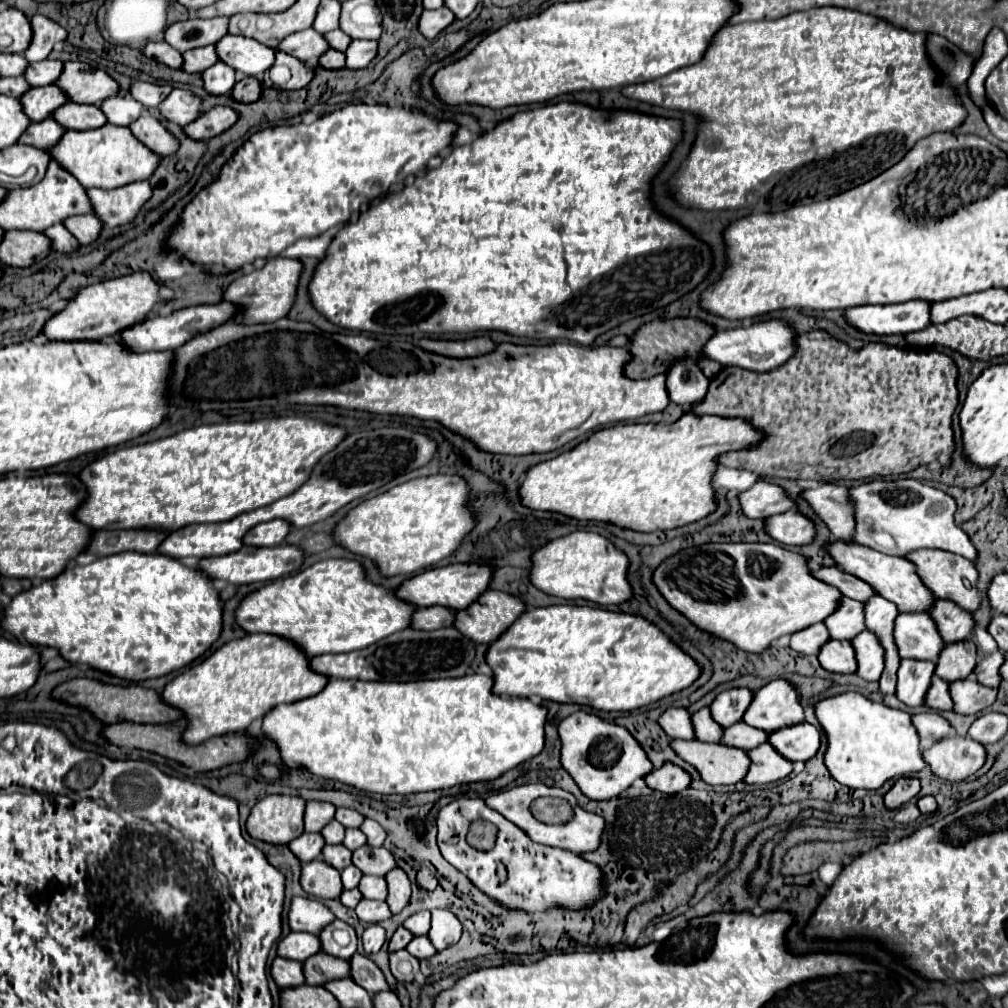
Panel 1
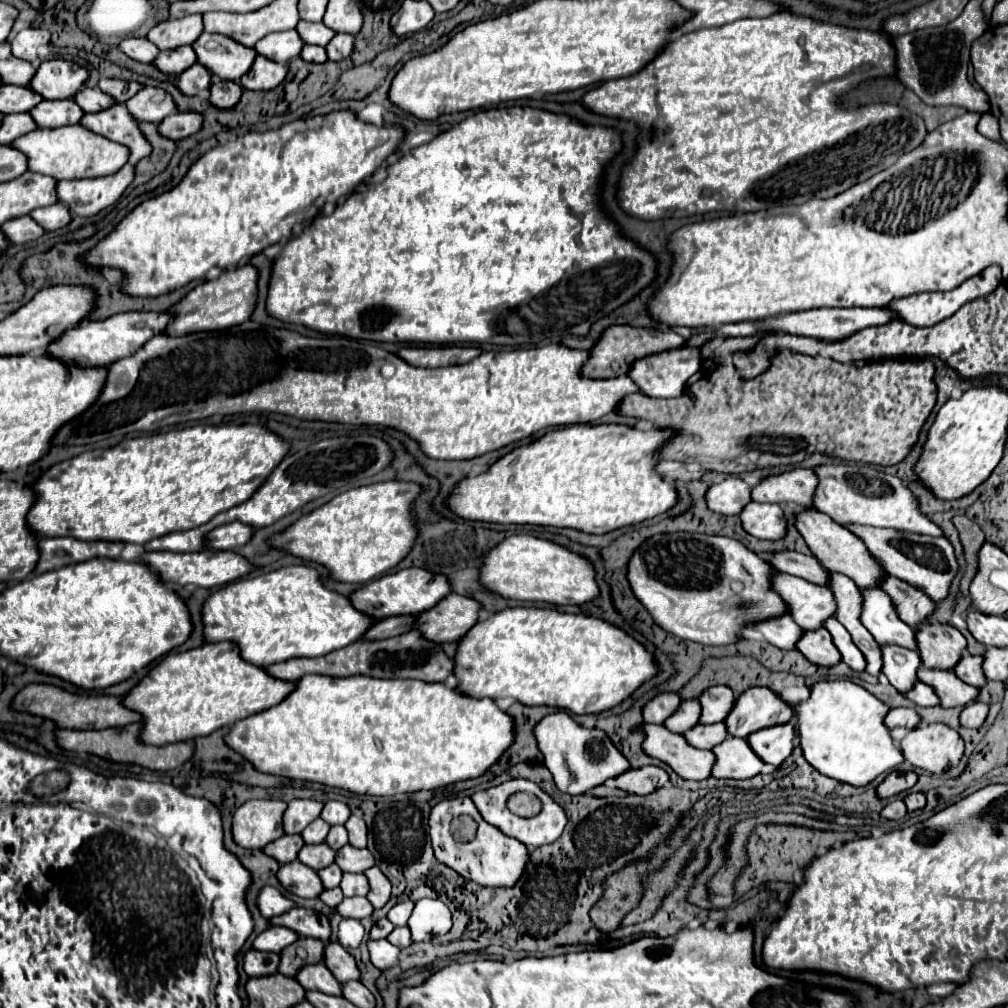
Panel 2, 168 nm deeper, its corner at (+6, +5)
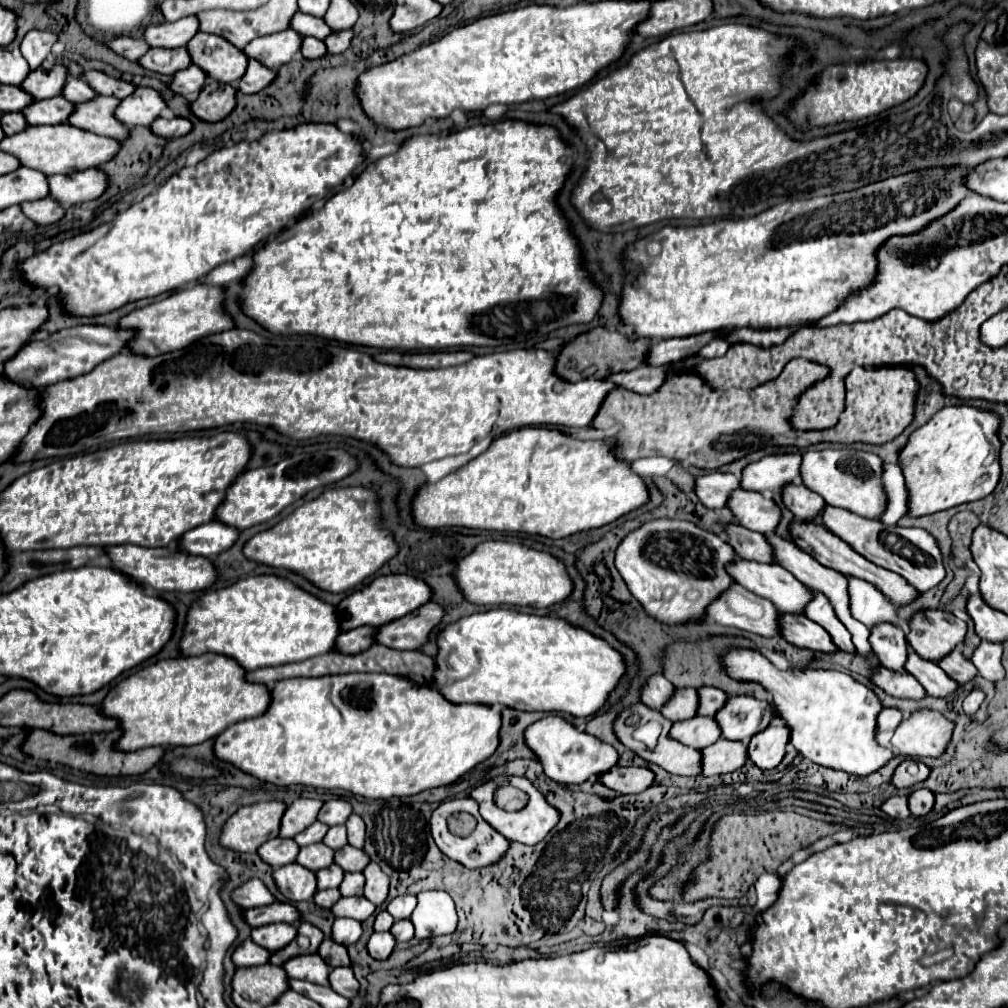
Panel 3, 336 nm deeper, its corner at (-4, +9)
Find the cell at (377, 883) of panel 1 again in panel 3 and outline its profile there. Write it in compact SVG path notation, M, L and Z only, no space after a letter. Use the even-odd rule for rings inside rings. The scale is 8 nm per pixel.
M345 873L343 883L339 885L343 897L349 895L363 895L363 873Z

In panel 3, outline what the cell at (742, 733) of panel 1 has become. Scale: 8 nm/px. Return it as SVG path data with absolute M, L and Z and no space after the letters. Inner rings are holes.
M697 715L693 719L675 723L671 727L671 737L681 741L683 745L703 749L703 747L709 747L711 743L719 741L721 727L719 727L719 723L715 723L713 717Z

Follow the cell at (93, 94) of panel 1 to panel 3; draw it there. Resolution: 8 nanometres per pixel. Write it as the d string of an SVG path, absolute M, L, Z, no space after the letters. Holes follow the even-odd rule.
M43 61L41 67L37 67L35 71L29 73L29 77L21 83L21 87L31 93L37 101L41 99L51 99L61 95L63 91L63 83L67 83L67 67L61 63L51 63L51 61Z

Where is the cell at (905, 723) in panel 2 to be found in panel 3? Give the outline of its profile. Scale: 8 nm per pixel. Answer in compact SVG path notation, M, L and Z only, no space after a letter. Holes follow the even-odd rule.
M887 707L879 713L877 717L877 742L884 747L891 741L895 727L903 721L903 713L901 709L895 707Z

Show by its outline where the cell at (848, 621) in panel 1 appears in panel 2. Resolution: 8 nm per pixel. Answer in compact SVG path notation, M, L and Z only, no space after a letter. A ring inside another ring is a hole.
M777 573L771 577L771 589L785 603L787 615L805 631L821 627L821 619L827 619L835 611L833 593L823 585Z

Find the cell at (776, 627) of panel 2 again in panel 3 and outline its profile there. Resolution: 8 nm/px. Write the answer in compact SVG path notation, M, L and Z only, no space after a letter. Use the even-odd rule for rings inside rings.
M729 587L717 601L707 607L707 619L719 625L737 627L761 637L777 637L781 611L745 587Z

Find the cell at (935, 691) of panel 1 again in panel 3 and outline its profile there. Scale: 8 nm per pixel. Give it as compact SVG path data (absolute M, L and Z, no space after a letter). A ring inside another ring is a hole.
M881 667L879 671L873 673L871 681L893 697L903 697L903 699L927 697L927 691L923 691L923 685L909 673L897 673L897 671Z

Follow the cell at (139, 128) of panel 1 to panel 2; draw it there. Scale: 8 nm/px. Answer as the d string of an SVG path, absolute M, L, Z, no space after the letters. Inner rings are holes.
M119 103L103 111L83 115L79 125L97 135L105 135L115 143L125 145L129 149L127 163L131 165L137 163L137 159L143 159L145 155L149 155L149 143L145 143L145 137L139 131L139 123L133 123L133 117Z

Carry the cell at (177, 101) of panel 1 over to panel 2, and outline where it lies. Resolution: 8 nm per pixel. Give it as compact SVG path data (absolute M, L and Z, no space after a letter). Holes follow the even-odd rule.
M143 87L137 91L131 99L125 101L125 107L129 115L133 115L135 121L149 121L159 123L169 113L173 113L177 107L173 107L173 99L167 91L161 87Z

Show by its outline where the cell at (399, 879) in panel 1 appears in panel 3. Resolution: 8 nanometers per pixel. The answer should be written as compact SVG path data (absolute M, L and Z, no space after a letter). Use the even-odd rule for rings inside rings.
M369 863L365 867L363 875L365 875L365 897L371 899L371 903L375 903L377 907L381 907L389 897L387 875L381 871L381 867L377 863Z

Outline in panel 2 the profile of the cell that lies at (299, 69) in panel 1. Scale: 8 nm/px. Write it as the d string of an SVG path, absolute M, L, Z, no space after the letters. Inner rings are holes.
M257 57L253 67L241 77L241 87L249 91L269 91L277 87L287 75L287 65L279 65L265 57Z

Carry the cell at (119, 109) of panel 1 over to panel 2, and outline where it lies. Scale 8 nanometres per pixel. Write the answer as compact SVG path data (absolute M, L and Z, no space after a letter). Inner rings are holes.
M81 87L73 101L85 111L85 113L97 113L97 111L103 111L105 107L111 107L113 105L113 99L109 99L109 95L105 95L103 91L97 91L97 89L89 89L89 87Z

